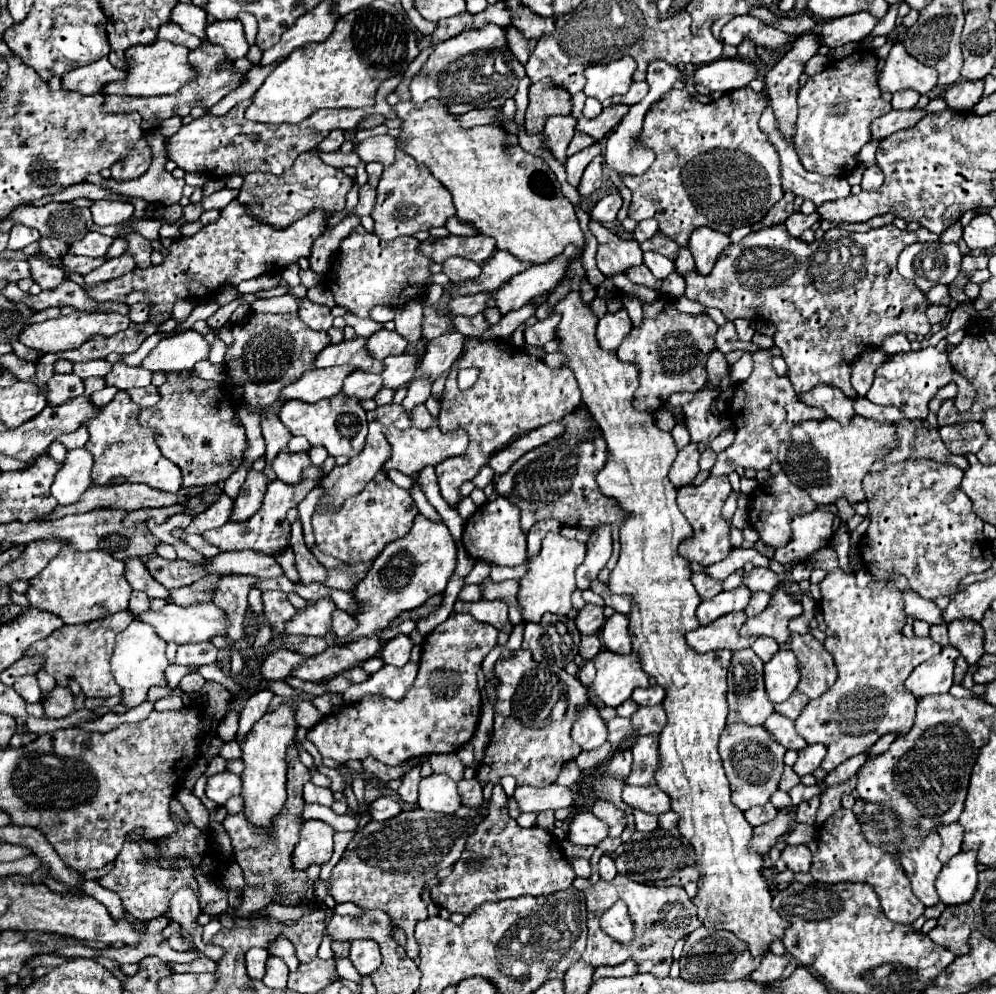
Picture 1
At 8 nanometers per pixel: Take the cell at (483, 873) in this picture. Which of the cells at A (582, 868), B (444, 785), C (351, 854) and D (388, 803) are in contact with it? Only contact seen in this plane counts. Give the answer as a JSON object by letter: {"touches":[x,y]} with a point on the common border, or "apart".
{"A":{"touches":[573,870]},"B":"apart","C":{"touches":[459,857]},"D":"apart"}

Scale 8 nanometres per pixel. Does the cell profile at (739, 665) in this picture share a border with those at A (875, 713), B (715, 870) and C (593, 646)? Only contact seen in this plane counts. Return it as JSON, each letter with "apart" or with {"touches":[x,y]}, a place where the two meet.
{"A":"apart","B":{"touches":[727,689]},"C":"apart"}

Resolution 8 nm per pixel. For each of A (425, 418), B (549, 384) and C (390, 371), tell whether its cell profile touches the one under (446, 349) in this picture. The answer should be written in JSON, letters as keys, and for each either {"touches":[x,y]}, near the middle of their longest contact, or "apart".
{"A":"apart","B":{"touches":[461,351]},"C":{"touches":[417,367]}}

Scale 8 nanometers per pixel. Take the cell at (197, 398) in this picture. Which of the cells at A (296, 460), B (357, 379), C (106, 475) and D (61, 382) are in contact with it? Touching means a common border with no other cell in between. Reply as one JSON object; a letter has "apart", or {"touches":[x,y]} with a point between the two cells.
{"A":"apart","B":"apart","C":{"touches":[160,447]},"D":"apart"}

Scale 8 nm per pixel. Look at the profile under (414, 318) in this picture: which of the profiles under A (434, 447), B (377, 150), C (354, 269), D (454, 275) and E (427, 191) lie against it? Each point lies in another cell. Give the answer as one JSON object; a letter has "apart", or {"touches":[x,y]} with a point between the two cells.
{"A":"apart","B":"apart","C":{"touches":[407,303]},"D":"apart","E":"apart"}

